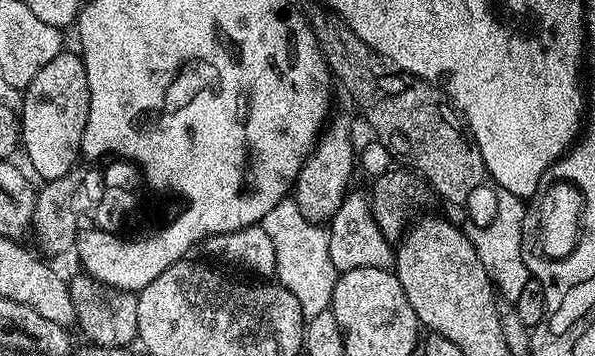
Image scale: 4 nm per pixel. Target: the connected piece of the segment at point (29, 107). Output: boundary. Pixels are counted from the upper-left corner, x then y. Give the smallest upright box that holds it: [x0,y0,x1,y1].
[18,50,90,181]

